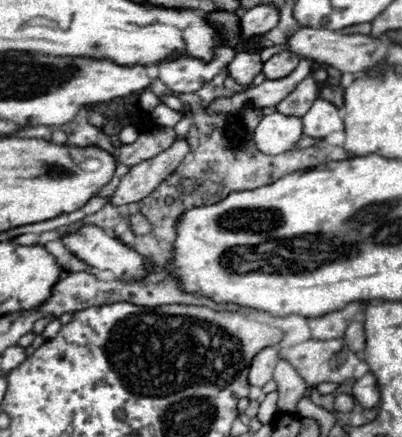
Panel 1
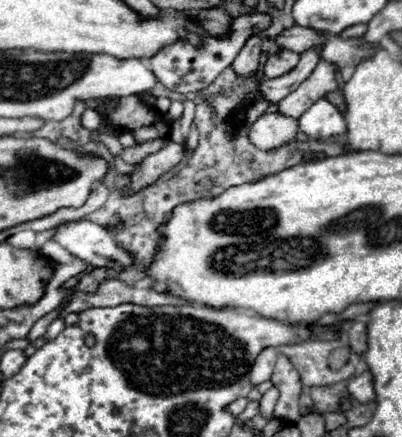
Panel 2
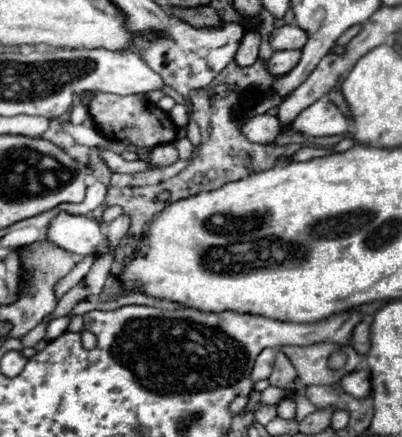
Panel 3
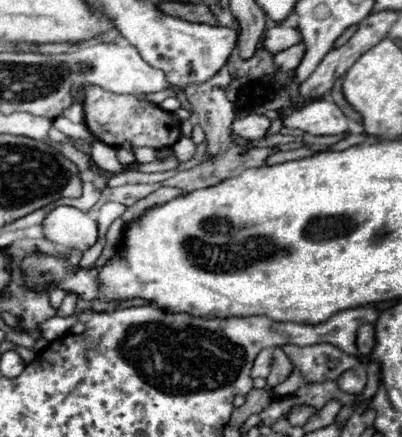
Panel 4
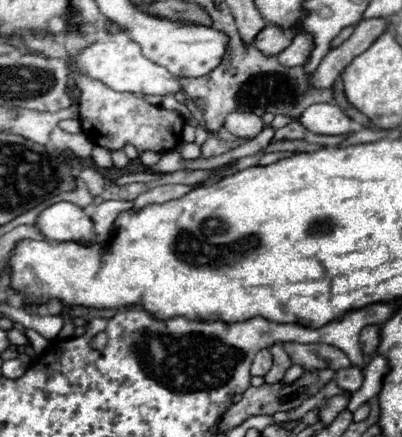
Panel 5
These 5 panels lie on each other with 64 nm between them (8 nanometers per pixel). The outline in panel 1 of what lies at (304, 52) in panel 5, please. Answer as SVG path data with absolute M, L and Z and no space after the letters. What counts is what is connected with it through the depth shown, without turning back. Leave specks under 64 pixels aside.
M282 50L278 54L274 54L268 62L264 62L264 68L262 68L262 74L268 78L268 80L280 80L280 78L286 78L290 76L296 66L298 66L300 58L290 52L290 50Z

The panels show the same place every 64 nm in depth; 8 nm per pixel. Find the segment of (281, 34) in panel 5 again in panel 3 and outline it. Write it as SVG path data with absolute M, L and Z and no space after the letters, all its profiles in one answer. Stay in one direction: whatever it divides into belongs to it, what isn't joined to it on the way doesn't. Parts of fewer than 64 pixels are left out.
M298 26L276 28L270 36L270 46L274 50L302 50L308 42L308 34Z

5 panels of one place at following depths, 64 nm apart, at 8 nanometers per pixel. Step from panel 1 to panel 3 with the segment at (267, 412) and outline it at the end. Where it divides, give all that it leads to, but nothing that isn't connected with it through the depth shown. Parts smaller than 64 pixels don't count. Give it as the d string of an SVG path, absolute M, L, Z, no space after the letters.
M268 386L264 392L262 392L262 406L276 406L278 400L284 396L286 392L276 388L276 386Z

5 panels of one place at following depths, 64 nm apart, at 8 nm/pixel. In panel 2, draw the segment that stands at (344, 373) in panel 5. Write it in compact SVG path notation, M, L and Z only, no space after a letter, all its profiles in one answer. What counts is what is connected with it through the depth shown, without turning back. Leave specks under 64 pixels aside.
M364 372L360 376L354 376L348 382L348 392L352 398L356 398L362 404L368 404L370 400L374 400L374 384L372 384L372 374Z

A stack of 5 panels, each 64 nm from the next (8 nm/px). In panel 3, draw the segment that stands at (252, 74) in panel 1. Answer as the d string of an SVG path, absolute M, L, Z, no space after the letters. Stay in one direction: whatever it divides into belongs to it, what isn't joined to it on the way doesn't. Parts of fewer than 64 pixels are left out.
M248 30L244 34L244 40L238 48L238 54L236 54L236 64L238 66L252 66L256 60L258 60L258 48L260 48L260 34L254 32L254 30Z

